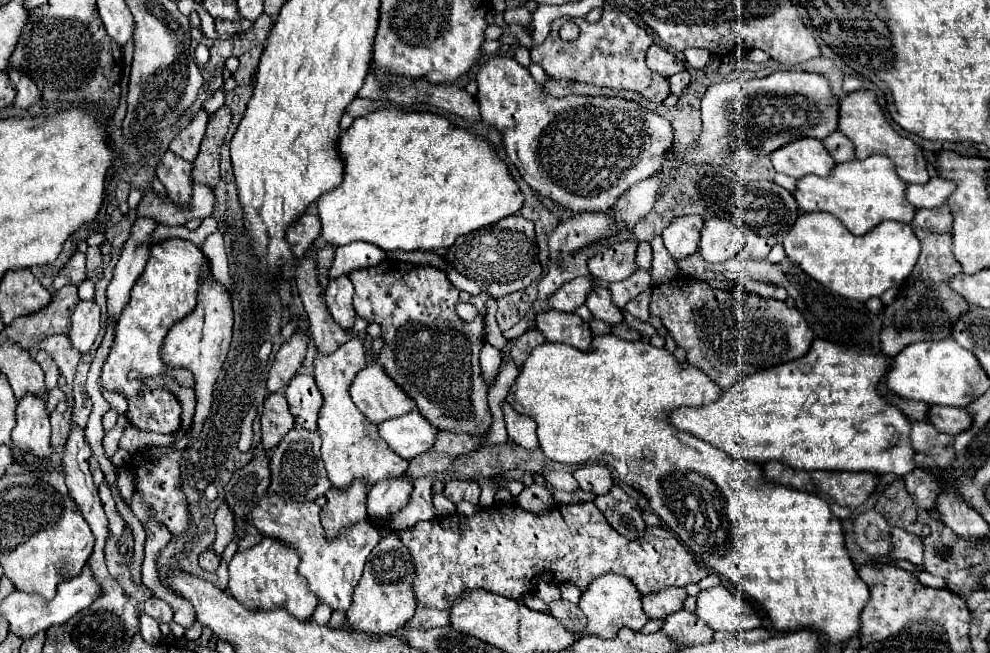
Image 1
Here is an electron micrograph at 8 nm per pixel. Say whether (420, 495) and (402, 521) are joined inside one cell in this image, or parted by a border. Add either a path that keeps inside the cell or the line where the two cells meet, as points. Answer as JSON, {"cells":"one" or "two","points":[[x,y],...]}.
{"cells":"one","points":[[414,507]]}

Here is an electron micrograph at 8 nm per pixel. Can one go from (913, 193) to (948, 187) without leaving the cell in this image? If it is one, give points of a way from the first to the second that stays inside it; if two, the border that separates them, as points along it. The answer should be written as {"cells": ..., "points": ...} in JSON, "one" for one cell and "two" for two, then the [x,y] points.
{"cells":"one","points":[[928,200]]}

